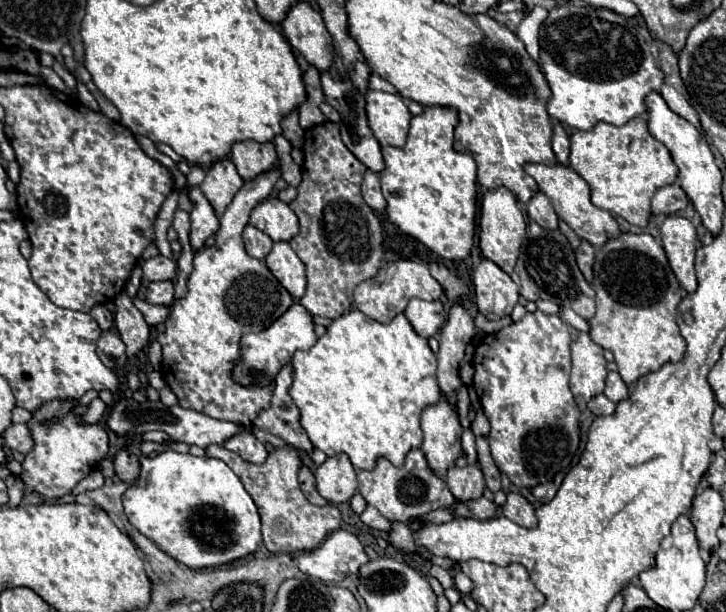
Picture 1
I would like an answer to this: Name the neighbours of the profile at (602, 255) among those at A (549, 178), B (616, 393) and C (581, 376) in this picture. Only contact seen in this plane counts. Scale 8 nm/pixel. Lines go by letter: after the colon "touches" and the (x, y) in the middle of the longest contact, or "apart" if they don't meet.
A: touches (608, 240)
B: touches (622, 379)
C: touches (594, 341)

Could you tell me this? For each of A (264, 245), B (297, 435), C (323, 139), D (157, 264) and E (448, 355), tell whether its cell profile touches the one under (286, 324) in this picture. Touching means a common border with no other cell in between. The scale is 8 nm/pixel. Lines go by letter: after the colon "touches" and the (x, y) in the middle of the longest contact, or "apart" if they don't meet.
A: apart
B: touches (280, 371)
C: touches (304, 308)
D: apart
E: apart

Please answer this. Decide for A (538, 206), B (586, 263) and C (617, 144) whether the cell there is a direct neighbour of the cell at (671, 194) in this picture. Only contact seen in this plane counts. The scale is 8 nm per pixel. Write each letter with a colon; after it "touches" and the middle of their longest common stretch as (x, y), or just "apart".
A: apart
B: apart
C: touches (656, 191)

